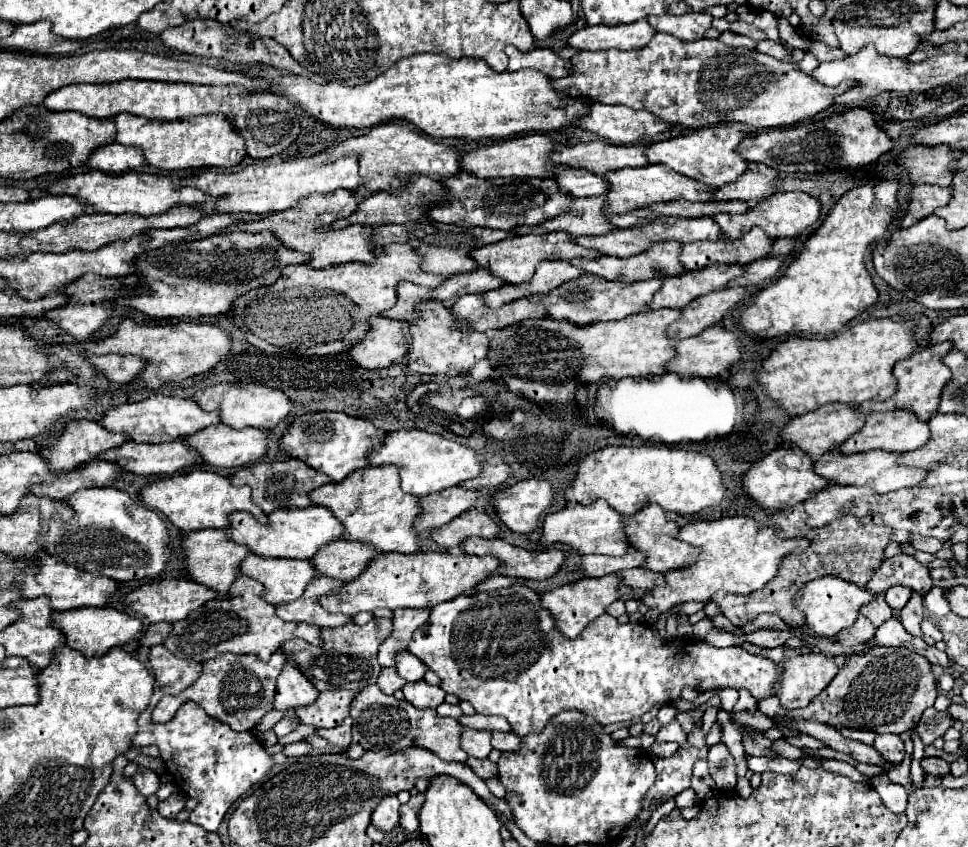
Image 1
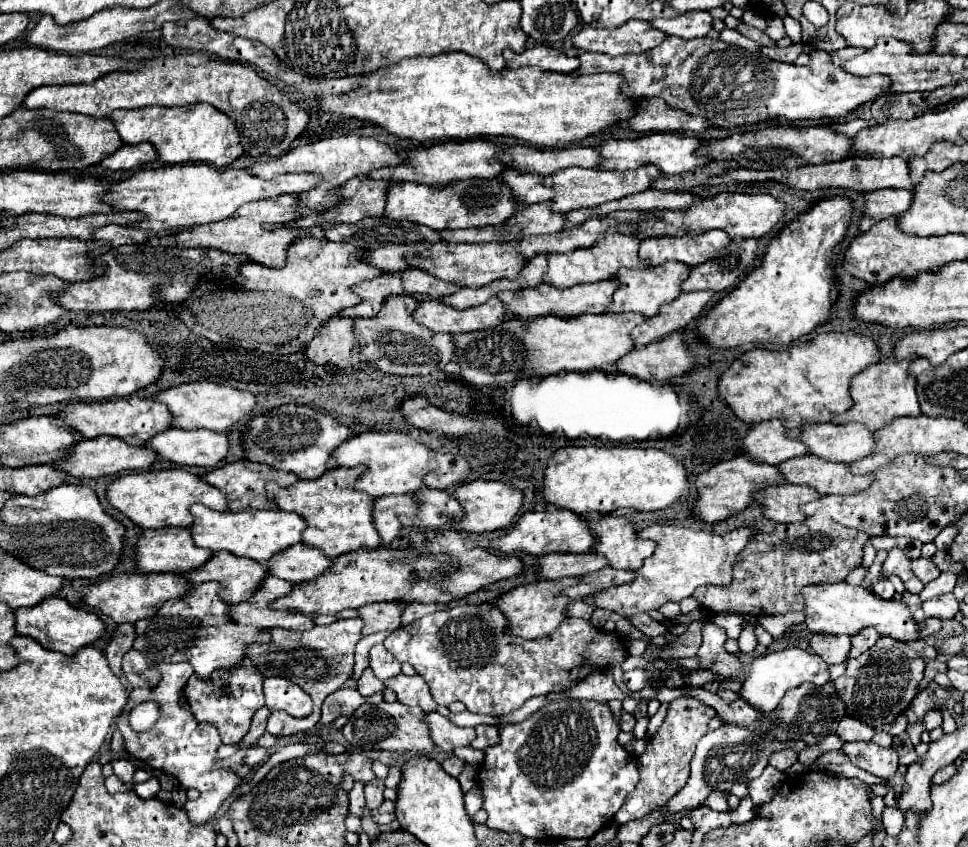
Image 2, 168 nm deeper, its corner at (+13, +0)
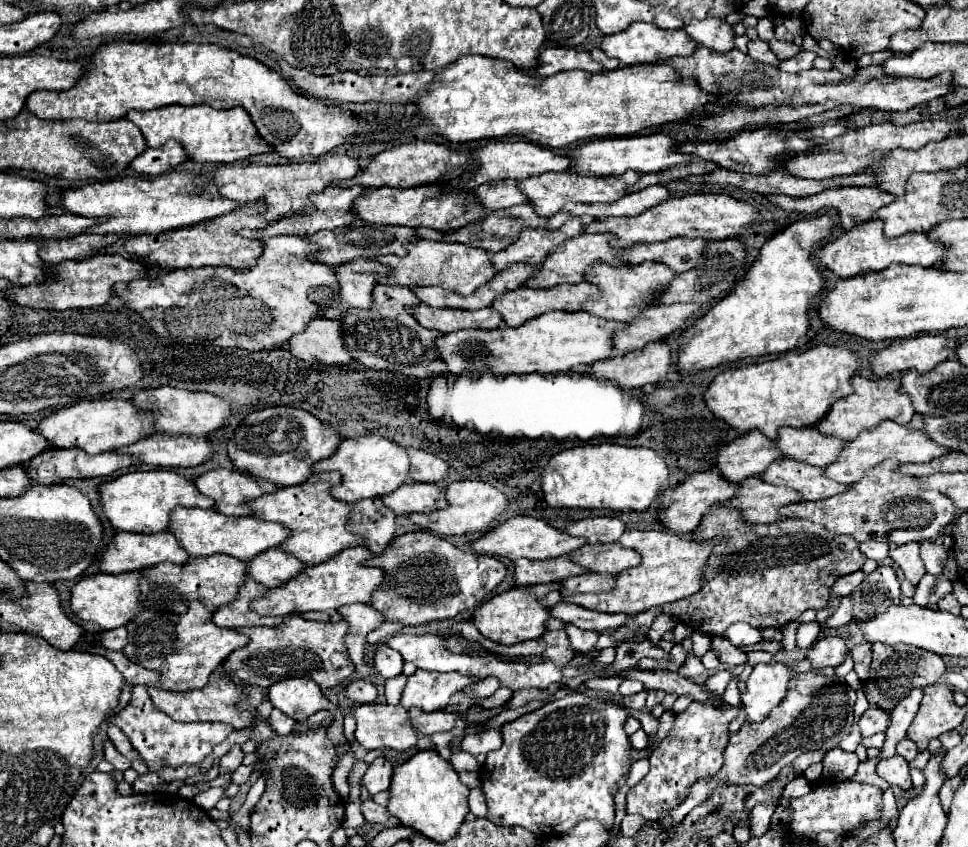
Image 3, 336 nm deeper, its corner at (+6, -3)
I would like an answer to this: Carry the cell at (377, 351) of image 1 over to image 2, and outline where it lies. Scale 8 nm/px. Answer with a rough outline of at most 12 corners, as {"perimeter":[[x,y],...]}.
{"perimeter":[[333,318],[305,356],[339,368],[361,362],[351,318]]}

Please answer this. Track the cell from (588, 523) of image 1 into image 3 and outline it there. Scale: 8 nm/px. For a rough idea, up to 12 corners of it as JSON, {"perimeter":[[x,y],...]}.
{"perimeter":[[512,517],[474,541],[476,553],[516,561],[560,557],[584,537],[550,521]]}

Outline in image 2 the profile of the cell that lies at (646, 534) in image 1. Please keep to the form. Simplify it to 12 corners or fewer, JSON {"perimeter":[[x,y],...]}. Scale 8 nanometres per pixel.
{"perimeter":[[625,516],[591,522],[593,552],[637,570],[655,550]]}

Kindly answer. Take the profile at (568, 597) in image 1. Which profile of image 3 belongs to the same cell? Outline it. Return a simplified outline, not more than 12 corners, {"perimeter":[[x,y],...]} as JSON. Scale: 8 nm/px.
{"perimeter":[[560,585],[514,587],[474,611],[478,631],[502,645],[538,639],[542,605]]}

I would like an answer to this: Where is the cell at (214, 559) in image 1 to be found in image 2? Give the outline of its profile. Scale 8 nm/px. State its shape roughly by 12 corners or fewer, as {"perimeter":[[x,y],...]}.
{"perimeter":[[189,528],[143,530],[137,572],[191,572],[211,558]]}

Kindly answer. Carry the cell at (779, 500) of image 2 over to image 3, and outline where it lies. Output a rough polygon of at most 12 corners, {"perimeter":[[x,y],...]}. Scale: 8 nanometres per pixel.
{"perimeter":[[762,479],[740,481],[724,505],[740,509],[748,523],[782,519],[778,507],[800,503],[794,489]]}

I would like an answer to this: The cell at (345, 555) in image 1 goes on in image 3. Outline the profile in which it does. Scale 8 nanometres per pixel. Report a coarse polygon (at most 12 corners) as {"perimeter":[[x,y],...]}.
{"perimeter":[[282,549],[248,563],[248,575],[274,589],[308,565]]}

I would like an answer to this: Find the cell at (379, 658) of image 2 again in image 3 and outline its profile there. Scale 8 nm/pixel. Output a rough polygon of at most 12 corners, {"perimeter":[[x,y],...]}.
{"perimeter":[[378,645],[374,669],[384,677],[402,675],[402,657]]}

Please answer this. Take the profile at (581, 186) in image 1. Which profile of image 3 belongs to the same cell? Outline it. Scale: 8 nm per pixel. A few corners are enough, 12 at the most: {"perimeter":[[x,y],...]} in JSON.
{"perimeter":[[518,181],[480,185],[474,193],[498,211],[528,203]]}

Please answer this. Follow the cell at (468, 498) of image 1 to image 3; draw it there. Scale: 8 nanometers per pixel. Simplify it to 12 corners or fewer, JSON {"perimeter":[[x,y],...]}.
{"perimeter":[[378,497],[352,505],[350,529],[380,555],[394,539],[394,513]]}

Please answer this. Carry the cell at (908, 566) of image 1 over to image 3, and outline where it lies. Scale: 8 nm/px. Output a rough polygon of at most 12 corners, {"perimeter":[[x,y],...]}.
{"perimeter":[[920,543],[890,545],[890,557],[912,585],[924,575]]}

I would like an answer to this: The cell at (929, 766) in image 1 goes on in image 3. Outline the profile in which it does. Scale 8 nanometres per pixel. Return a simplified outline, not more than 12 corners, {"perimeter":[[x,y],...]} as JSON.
{"perimeter":[[902,739],[896,753],[906,761],[918,755],[918,749],[912,741]]}

